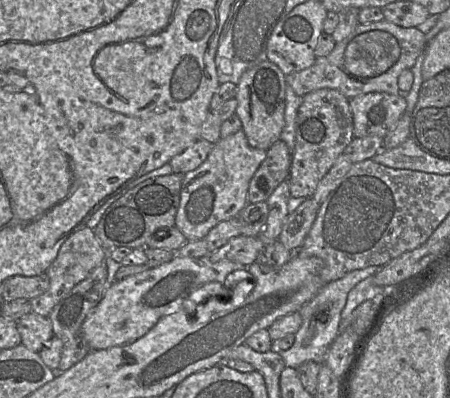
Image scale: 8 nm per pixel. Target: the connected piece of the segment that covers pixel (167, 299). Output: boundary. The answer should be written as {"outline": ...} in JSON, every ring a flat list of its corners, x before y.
{"outline":[[209,256,175,257,157,267,113,282,102,300,90,311,82,324,82,336,91,350,129,345,144,336,158,320,179,309,189,294,209,282,224,284,227,276,247,266,230,260,212,262]]}

